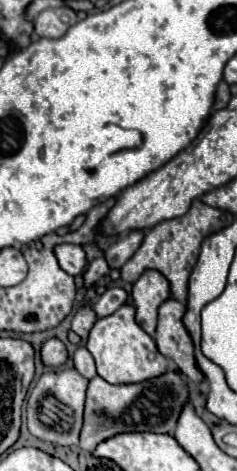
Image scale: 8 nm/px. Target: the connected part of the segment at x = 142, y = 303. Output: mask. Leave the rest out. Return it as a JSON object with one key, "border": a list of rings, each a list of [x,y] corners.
{"border":[[[146,270],[132,284],[132,300],[136,306],[136,322],[150,336],[156,328],[156,310],[170,298],[170,284],[158,270]]]}

